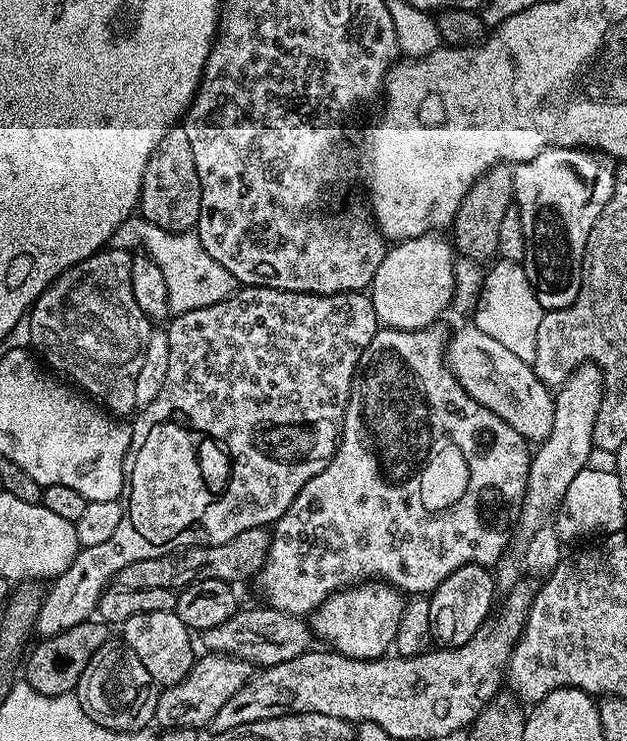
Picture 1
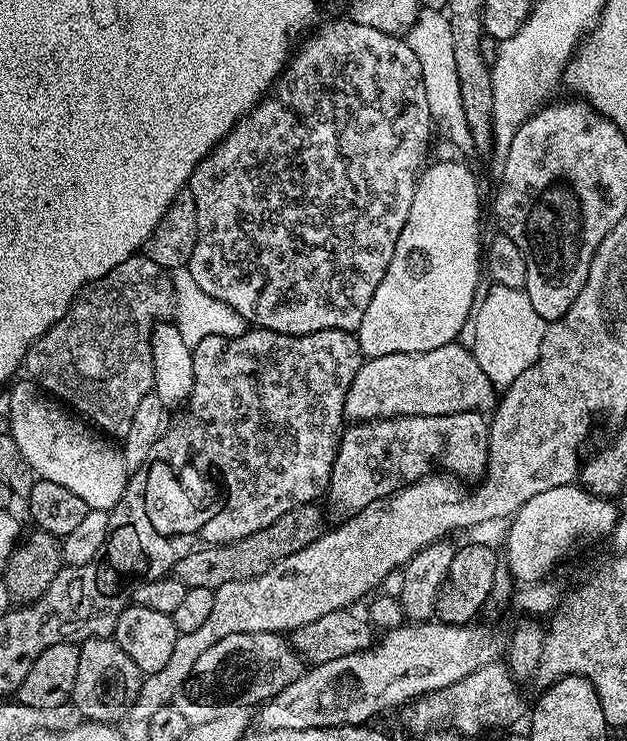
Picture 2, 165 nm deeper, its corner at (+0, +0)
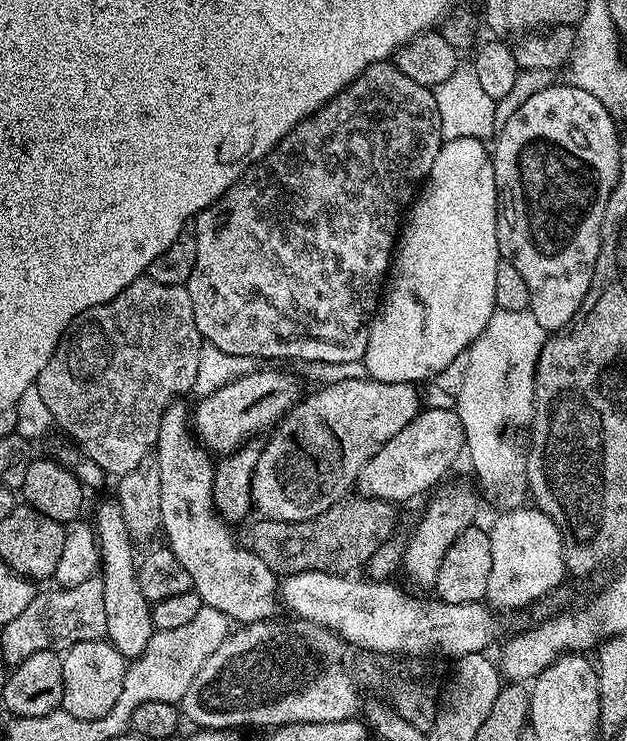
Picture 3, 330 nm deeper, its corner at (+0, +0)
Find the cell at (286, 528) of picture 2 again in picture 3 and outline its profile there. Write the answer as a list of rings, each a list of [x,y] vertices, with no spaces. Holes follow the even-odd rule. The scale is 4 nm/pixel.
[[[349,494],[340,500],[330,510],[310,518],[307,524],[261,524],[254,533],[254,538],[243,538],[243,545],[254,542],[257,556],[266,562],[277,574],[289,574],[304,571],[333,572],[341,574],[355,573],[355,568],[363,569],[373,554],[383,544],[393,539],[392,531],[396,528],[395,503],[386,500],[376,500],[373,496]]]

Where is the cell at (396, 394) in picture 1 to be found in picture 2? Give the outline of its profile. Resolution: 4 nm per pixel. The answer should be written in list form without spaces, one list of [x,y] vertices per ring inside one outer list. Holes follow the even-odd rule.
[[[480,414],[393,416],[391,420],[353,423],[340,437],[326,500],[332,503],[334,511],[341,512],[341,517],[347,518],[370,506],[370,502],[405,488],[433,470],[451,474],[464,482],[479,481],[488,471],[488,426],[489,421]]]

